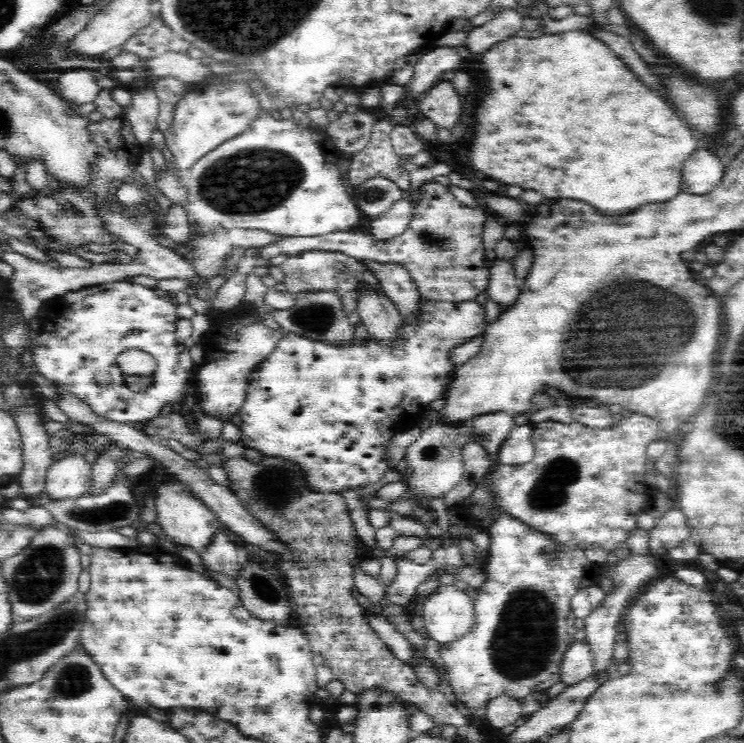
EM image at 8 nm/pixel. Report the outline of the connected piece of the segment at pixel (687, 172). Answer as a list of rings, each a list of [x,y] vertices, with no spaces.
[[[704,148],[694,152],[682,165],[682,191],[706,194],[722,183],[726,163]]]

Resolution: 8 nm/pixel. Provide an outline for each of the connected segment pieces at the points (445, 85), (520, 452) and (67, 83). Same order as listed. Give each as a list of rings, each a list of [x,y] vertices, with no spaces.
[[[448,77],[440,79],[420,98],[421,115],[436,127],[452,129],[459,123],[462,114],[462,99]]]
[[[531,424],[514,425],[508,438],[502,442],[498,450],[497,460],[501,464],[518,466],[530,462],[534,458],[533,445],[534,427]]]
[[[70,68],[60,76],[59,93],[66,102],[86,104],[93,102],[102,88],[96,84],[94,74],[86,68]]]

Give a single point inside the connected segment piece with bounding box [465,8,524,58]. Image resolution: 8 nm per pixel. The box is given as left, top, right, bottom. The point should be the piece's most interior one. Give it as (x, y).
(502, 26)

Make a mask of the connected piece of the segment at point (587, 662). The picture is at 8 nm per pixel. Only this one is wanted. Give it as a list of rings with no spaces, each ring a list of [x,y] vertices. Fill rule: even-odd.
[[[574,640],[565,653],[560,668],[560,680],[564,686],[578,684],[593,674],[593,660],[591,646],[587,642]]]

